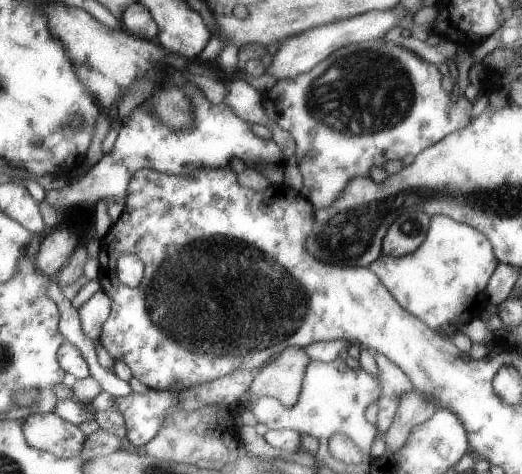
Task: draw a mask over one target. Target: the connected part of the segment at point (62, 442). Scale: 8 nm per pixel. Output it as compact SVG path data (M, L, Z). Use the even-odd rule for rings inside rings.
M55 411L29 415L24 422L24 429L34 447L55 453L61 458L81 455L87 446L83 431Z

